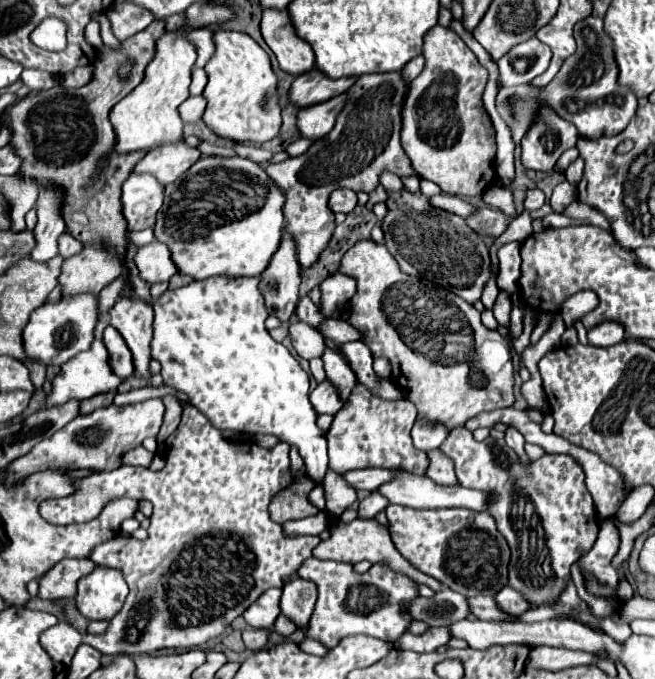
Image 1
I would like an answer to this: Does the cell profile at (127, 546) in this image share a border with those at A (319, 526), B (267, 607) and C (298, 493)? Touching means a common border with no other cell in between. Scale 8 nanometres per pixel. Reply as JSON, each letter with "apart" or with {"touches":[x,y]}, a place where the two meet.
{"A":{"touches":[297,534]},"B":{"touches":[258,598]},"C":{"touches":[271,500]}}

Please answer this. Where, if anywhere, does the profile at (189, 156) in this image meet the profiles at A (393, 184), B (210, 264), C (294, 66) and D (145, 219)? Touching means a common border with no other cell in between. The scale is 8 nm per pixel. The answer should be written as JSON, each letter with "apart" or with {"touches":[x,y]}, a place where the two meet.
{"A":"apart","B":{"touches":[182,173]},"C":"apart","D":{"touches":[150,174]}}

